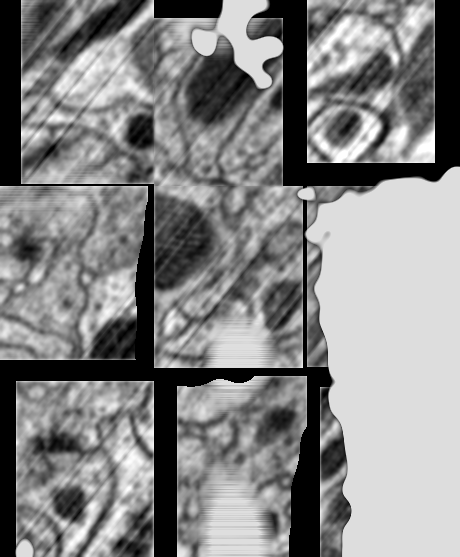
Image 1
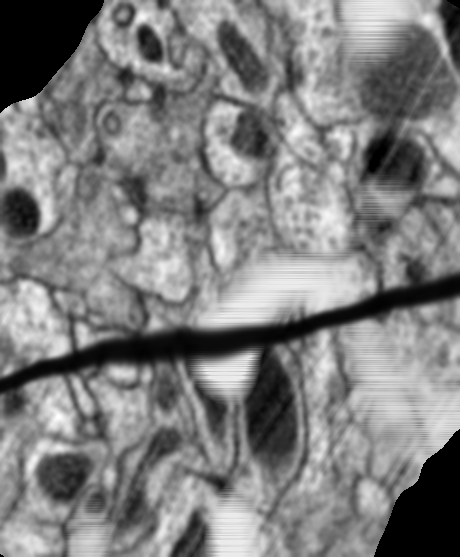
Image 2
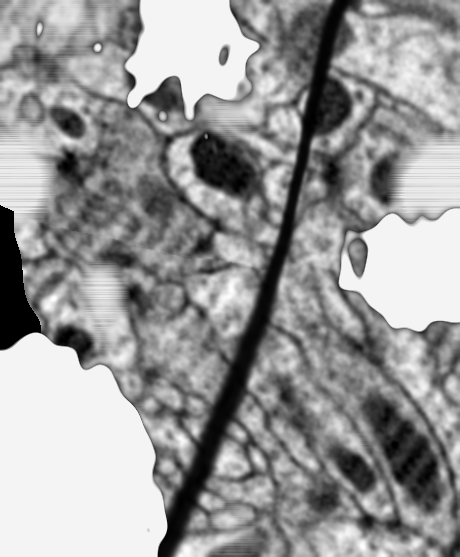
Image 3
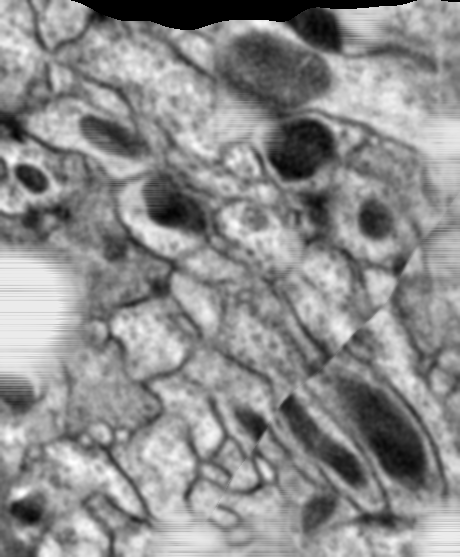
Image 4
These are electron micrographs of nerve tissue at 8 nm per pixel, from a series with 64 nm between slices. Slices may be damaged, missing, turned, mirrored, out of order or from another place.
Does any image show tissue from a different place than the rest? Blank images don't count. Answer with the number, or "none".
none

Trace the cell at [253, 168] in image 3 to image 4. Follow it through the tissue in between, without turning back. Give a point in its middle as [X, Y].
[160, 211]

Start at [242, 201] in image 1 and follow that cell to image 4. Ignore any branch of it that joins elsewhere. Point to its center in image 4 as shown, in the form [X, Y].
[197, 49]

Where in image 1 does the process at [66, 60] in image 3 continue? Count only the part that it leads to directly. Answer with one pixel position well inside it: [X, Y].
[280, 291]

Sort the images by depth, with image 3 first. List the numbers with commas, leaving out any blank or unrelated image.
3, 4, 2, 1

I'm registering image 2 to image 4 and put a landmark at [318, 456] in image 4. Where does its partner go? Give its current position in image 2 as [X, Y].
[197, 389]

